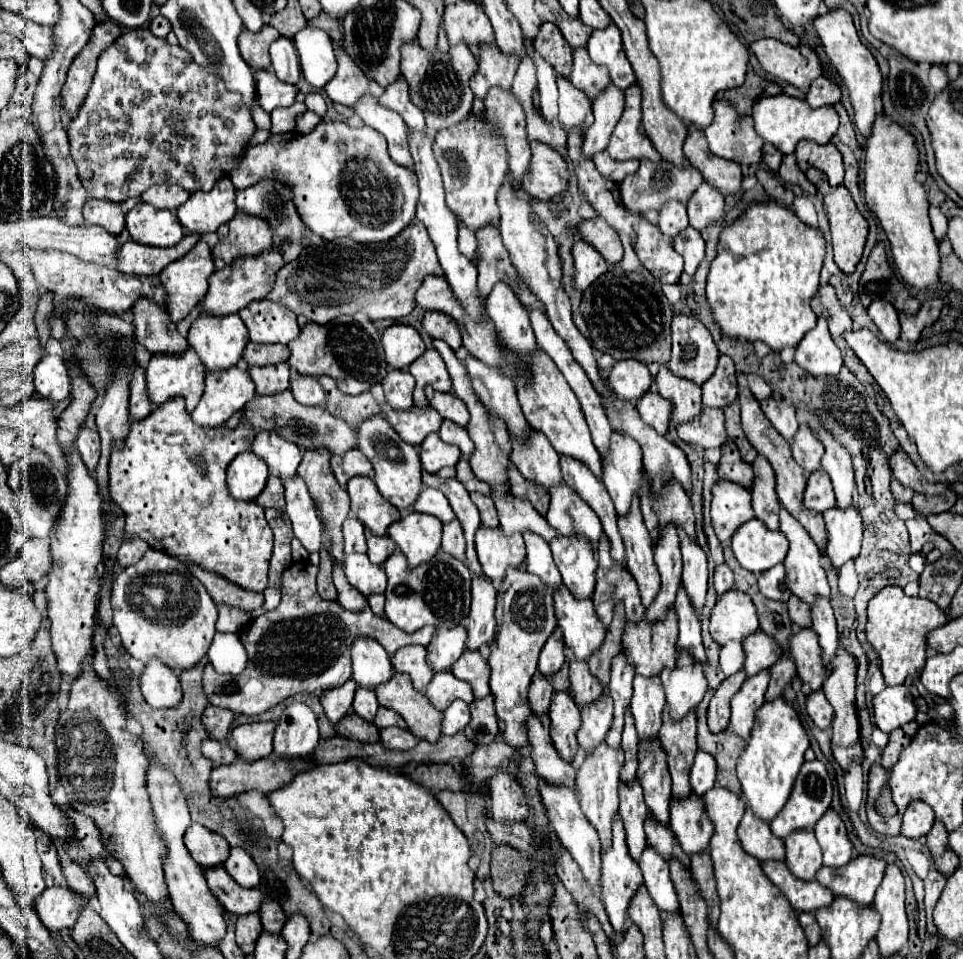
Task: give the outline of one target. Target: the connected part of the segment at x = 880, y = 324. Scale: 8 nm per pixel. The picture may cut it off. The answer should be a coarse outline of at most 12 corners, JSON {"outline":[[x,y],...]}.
{"outline":[[874,301],[868,315],[884,341],[900,337],[898,313],[886,301]]}

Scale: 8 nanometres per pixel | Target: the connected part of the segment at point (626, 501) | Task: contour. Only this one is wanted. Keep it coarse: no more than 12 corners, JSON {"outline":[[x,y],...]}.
{"outline":[[614,433],[614,455],[602,459],[604,485],[624,517],[642,495],[642,451]]}

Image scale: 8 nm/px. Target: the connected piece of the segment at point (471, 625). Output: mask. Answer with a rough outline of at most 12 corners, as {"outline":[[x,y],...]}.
{"outline":[[486,577],[472,579],[466,625],[468,651],[496,635],[496,591]]}

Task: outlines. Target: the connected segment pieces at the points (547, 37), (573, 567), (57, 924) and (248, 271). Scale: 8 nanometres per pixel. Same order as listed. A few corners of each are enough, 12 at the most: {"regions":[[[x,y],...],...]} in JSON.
{"regions":[[[544,23],[534,49],[560,77],[570,77],[572,51],[554,23]],[[558,537],[552,547],[564,585],[590,599],[596,557],[586,543]],[[46,887],[36,913],[52,933],[72,929],[88,901],[70,889]],[[274,245],[214,273],[200,315],[232,315],[264,299],[284,265]]]}

